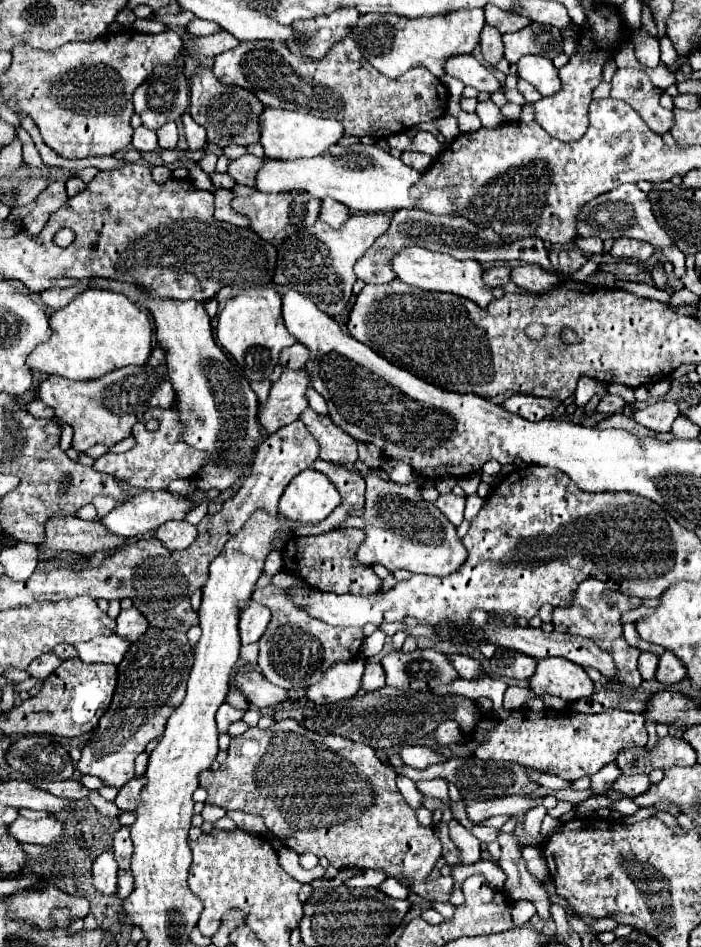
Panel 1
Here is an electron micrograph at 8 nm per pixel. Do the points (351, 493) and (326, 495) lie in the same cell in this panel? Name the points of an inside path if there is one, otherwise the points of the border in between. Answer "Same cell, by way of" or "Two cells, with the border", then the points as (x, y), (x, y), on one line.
Two cells, with the border (296, 524), (316, 524), (322, 522), (341, 505), (341, 495), (336, 486), (326, 475), (312, 468)

